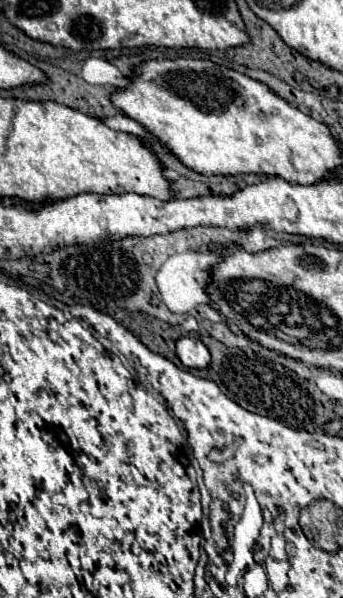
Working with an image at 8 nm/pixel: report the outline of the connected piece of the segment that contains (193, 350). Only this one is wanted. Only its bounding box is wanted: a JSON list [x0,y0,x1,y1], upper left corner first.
[176,337,210,369]

